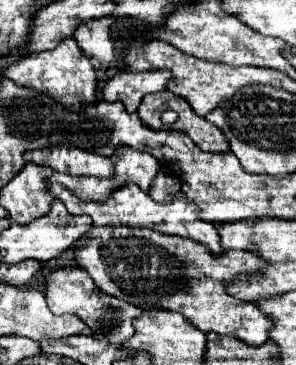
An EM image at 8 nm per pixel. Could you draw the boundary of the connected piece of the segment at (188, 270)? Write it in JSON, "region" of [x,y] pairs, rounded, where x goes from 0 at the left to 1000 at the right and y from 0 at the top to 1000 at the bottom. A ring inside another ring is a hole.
{"region":[[[307,625],[294,663],[253,674],[253,723],[287,740],[321,784],[389,816],[456,833],[476,849],[605,855],[679,910],[787,915],[841,948],[882,948],[916,904],[909,871],[855,827],[814,827],[760,800],[760,778],[807,745],[868,745],[895,718],[848,690],[753,685],[726,701],[672,663],[564,647],[503,625]]]}

